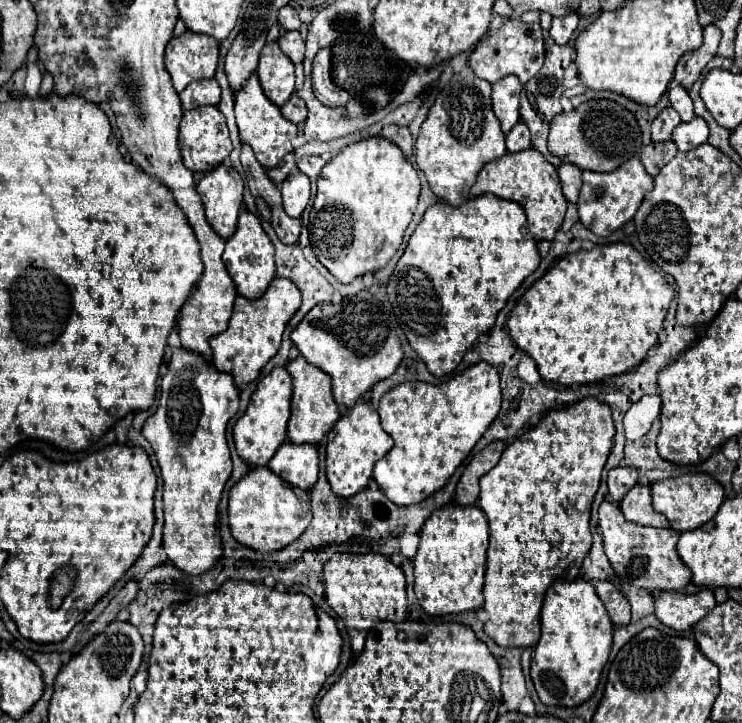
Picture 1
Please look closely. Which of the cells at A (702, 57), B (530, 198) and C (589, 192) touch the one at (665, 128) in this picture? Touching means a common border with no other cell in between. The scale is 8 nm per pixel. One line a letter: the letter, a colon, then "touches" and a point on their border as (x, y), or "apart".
A: apart
B: apart
C: apart

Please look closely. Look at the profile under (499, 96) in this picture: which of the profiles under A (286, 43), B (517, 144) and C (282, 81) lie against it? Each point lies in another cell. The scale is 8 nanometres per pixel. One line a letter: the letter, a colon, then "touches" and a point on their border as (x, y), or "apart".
A: apart
B: touches (512, 128)
C: apart

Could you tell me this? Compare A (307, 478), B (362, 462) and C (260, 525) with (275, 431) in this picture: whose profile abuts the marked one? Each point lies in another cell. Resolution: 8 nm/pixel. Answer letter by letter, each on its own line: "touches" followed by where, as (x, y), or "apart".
A: touches (275, 453)
B: apart
C: touches (259, 466)

